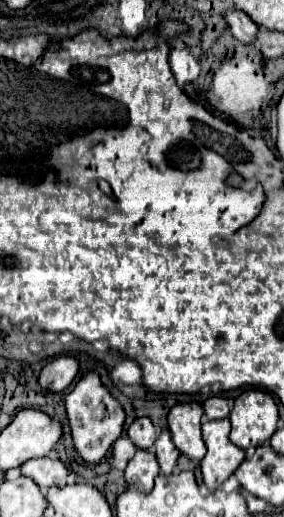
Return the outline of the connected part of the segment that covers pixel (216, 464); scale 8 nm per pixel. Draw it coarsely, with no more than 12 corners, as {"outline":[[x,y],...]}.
{"outline":[[229,418],[203,422],[205,486],[215,492],[245,458]]}

